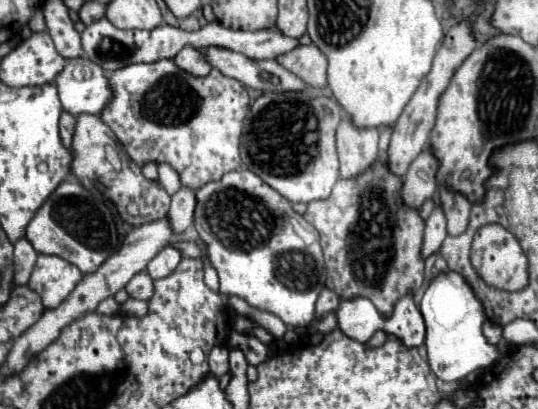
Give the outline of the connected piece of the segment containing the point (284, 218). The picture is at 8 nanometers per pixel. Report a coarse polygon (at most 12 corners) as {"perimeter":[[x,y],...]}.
{"perimeter":[[250,170],[196,190],[194,228],[238,296],[304,328],[316,230]]}

